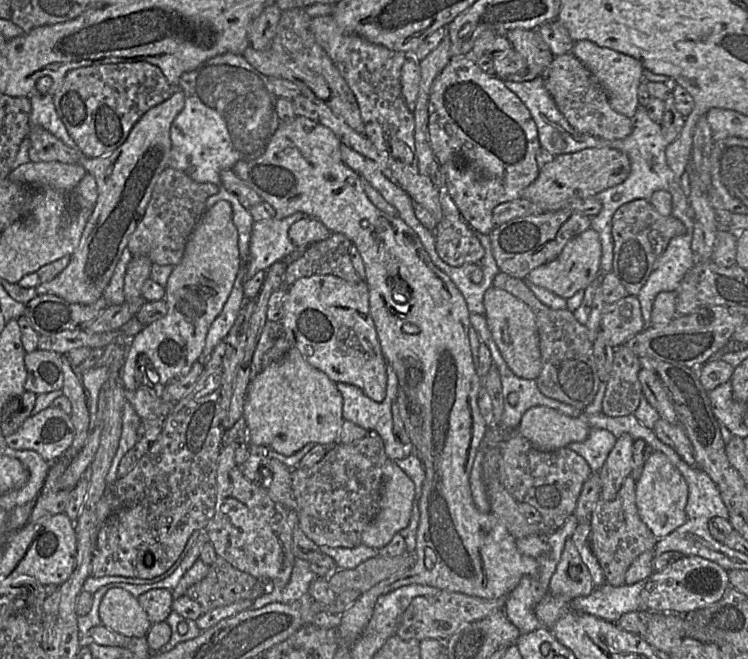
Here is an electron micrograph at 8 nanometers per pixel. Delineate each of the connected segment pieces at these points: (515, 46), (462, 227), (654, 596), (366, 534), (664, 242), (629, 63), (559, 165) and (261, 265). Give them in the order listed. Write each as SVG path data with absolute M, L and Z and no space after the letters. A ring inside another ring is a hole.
M508 30L505 37L511 43L512 49L526 59L527 66L542 66L544 73L546 73L548 66L556 57L537 30Z
M445 185L440 190L442 218L435 230L435 246L439 257L450 266L479 264L484 256L484 248L475 232L462 219L458 208L446 192Z
M684 556L647 579L640 593L641 610L684 615L718 602L729 588L728 571L719 564L698 556Z
M387 457L383 468L378 511L372 522L363 531L361 543L376 550L386 546L400 530L408 526L414 496L415 484L412 479L397 465L395 460Z
M636 199L621 205L612 218L613 239L612 273L625 287L628 295L637 296L646 284L656 259L666 250L669 241L687 233L685 224L672 215L663 216L644 199Z
M589 40L576 41L571 52L596 77L607 93L611 107L618 113L632 118L640 106L638 88L643 82L644 67L637 59L609 48L598 46Z
M587 148L574 153L554 156L553 160L541 168L538 177L527 186L522 197L533 202L545 212L554 212L561 209L570 209L570 204L577 199L594 197L596 194L622 183L629 175L631 163L624 152L609 148Z
M296 212L288 217L254 221L252 226L248 270L244 282L263 270L266 271L277 261L281 261L295 250L295 245L289 238L290 226L306 217L302 212Z

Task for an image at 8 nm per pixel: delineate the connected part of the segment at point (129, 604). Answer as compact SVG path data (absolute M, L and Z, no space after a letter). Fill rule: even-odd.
M120 588L105 593L99 617L101 625L127 637L144 637L152 625L137 598Z

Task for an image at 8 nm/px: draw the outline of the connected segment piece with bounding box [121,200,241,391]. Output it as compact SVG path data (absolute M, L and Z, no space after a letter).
M221 200L211 208L207 208L199 220L188 238L180 263L174 266L164 286L166 293L163 300L167 304L167 314L146 325L142 331L130 339L121 371L121 381L125 390L136 391L141 385L147 384L150 377L166 386L189 373L192 365L203 353L208 331L221 314L232 292L240 267L238 232L233 223L232 206L228 201Z

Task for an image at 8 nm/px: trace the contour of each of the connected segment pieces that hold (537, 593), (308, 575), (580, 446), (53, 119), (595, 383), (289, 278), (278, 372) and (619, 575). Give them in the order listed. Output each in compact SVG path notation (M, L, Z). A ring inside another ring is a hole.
M572 514L561 527L550 531L544 536L549 545L549 551L538 559L538 573L524 576L515 589L507 596L507 601L502 612L521 634L527 634L542 627L540 620L535 614L535 607L549 593L551 577L561 559L565 543L571 538L577 525L578 520L576 516Z
M296 559L289 582L282 588L274 588L252 601L250 609L260 609L270 603L292 604L309 597L308 591L315 575L309 567L309 562Z
M591 428L585 441L570 443L567 448L582 456L592 471L598 473L616 440L617 437L607 430Z
M34 92L29 96L31 102L31 112L29 117L30 126L41 126L54 136L59 138L64 144L71 147L78 153L78 162L88 158L79 150L74 140L68 133L63 121L55 109L53 96Z
M500 272L493 279L492 287L512 294L527 304L535 314L542 364L541 372L535 381L540 392L548 398L571 405L579 410L584 410L593 402L601 383L592 353L592 342L589 339L587 326L580 324L569 310L553 310L540 302L527 286L527 280L514 278Z
M332 233L327 239L306 247L303 254L289 264L283 276L286 287L300 278L313 275L333 275L347 282L362 279L350 259L352 242L342 233Z
M293 347L286 353L284 357L258 372L257 376L250 382L247 388L243 417L245 419L248 431L249 445L264 446L266 448L274 450L279 454L282 454L283 456L291 456L309 443L313 443L314 445L324 445L326 447L332 446L338 443L341 427L345 421L342 415L342 409L343 398L341 393L337 389L336 383L332 381L324 372L318 370L317 368L309 364L304 359L299 350Z
M628 476L615 499L599 500L589 520L591 547L602 570L606 582L613 586L625 585L625 574L633 561L642 553L654 550L658 538L641 520L635 499L636 481Z

